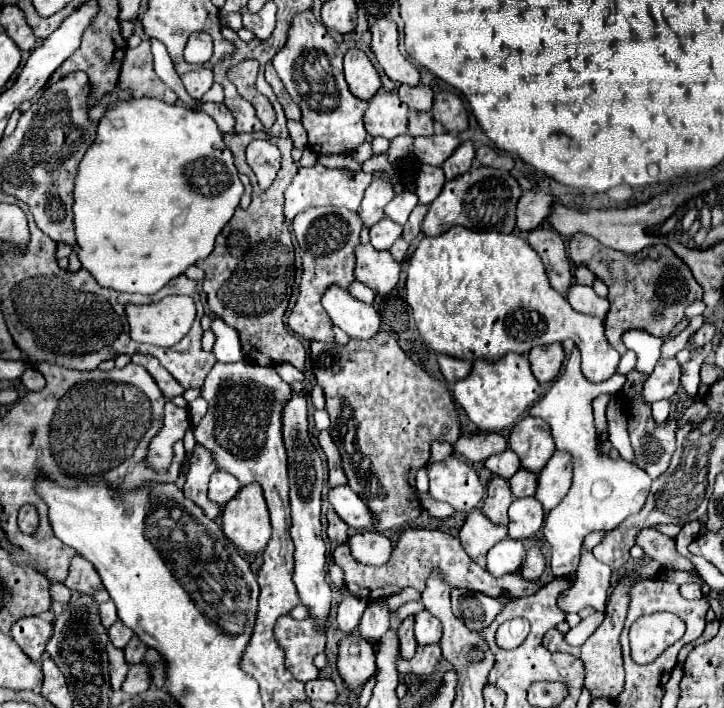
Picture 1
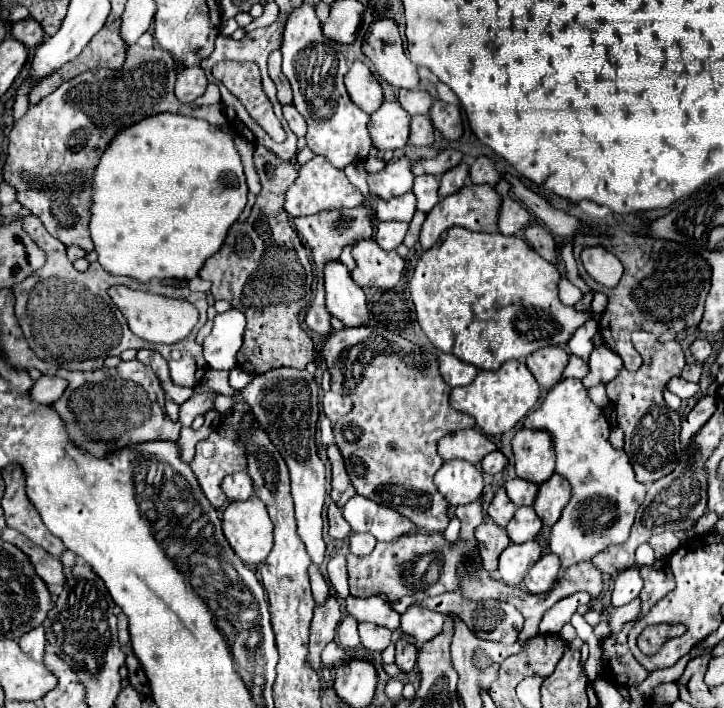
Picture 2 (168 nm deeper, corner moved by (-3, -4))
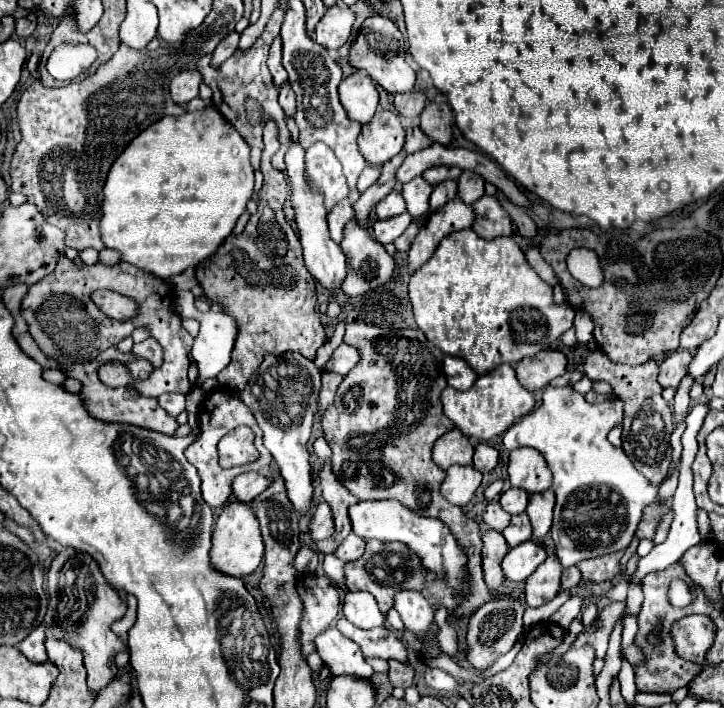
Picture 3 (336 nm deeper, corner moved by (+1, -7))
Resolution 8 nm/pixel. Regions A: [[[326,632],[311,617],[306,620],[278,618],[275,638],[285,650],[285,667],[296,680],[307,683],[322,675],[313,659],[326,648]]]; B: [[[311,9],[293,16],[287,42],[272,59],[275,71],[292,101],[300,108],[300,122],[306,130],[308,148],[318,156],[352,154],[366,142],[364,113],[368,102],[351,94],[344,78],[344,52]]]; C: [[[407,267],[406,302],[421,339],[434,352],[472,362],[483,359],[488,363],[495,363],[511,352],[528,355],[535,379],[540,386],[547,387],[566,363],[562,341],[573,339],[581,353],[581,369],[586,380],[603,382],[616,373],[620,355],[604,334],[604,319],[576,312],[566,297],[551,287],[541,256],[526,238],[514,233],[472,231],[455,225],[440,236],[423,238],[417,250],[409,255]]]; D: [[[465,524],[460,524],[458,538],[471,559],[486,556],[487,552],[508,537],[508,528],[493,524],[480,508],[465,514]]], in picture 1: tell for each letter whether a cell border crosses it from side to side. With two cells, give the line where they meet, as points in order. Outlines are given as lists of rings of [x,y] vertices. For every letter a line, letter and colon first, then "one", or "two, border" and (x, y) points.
A: one
B: one
C: two, border (561, 343), (554, 342), (535, 345), (528, 354)
D: one

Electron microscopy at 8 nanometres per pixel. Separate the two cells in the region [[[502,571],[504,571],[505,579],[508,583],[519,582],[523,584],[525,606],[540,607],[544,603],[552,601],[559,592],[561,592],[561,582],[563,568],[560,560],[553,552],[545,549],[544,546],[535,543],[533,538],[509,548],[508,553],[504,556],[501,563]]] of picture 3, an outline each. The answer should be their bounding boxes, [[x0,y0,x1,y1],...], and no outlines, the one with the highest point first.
[[501,538,548,584],[523,552,563,607]]

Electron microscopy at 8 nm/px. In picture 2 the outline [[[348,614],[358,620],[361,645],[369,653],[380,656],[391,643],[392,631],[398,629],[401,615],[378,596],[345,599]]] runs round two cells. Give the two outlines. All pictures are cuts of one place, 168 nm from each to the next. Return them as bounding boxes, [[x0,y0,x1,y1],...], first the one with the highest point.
[[345,595,401,631],[358,622,392,656]]

